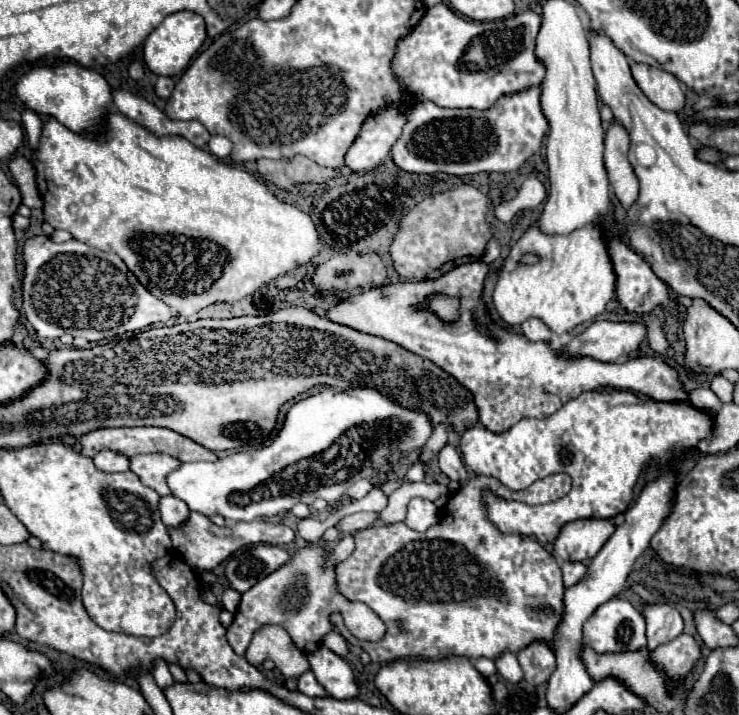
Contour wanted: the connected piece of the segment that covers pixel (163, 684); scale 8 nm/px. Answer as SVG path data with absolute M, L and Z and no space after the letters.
M156 661L156 663L154 663L152 675L154 675L154 681L156 681L156 685L158 685L160 689L166 689L166 687L174 685L174 679L172 679L172 675L170 675L170 671L168 671L168 665L166 665L164 661Z

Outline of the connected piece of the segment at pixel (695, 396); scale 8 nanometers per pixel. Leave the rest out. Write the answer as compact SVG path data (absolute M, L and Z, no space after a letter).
M694 389L694 391L690 391L690 399L688 399L688 401L690 401L694 407L698 407L698 409L710 411L712 415L716 415L716 413L720 411L720 407L722 407L720 399L718 399L716 393L710 391L710 389Z

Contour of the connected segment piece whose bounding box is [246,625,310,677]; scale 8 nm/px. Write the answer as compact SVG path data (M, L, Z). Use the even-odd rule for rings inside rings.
M266 625L254 633L250 647L246 649L246 659L252 665L260 665L264 659L272 659L284 677L300 677L310 669L308 659L282 627Z

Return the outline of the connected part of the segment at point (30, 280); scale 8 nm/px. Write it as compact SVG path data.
M40 235L24 243L24 261L24 315L44 339L70 333L88 341L102 341L172 319L170 307L148 293L114 253L92 249L76 239L54 243Z

